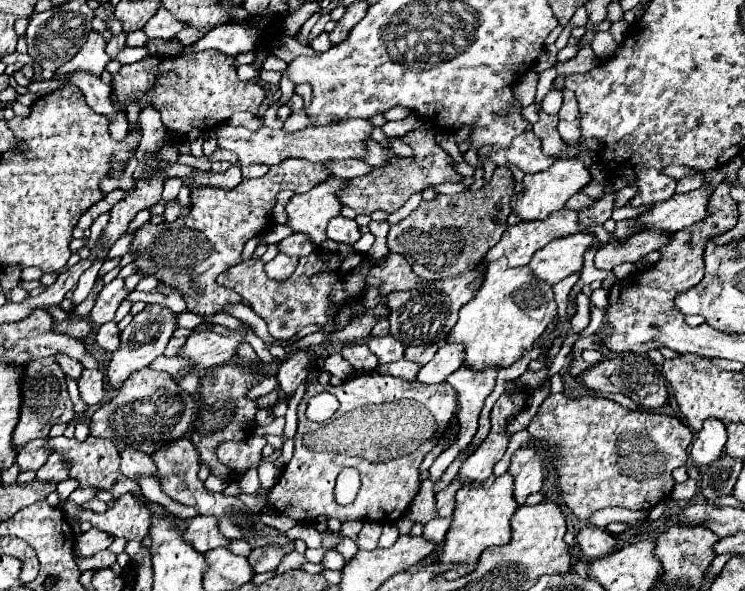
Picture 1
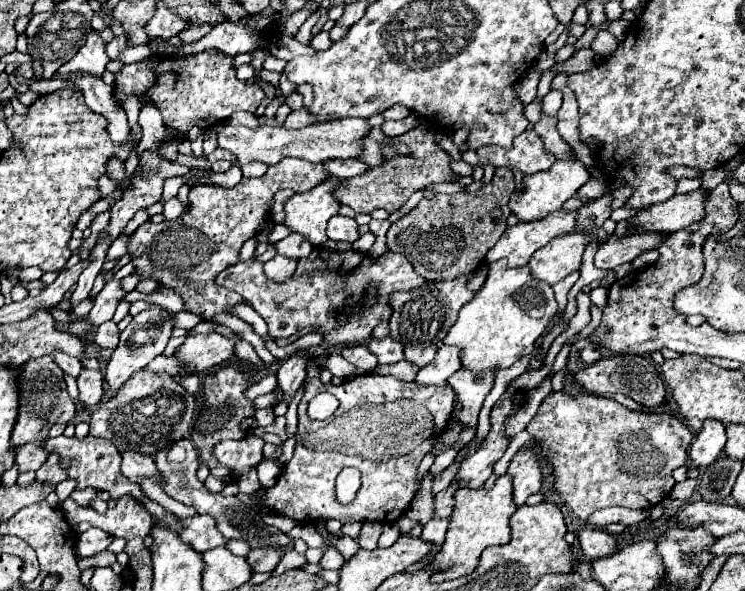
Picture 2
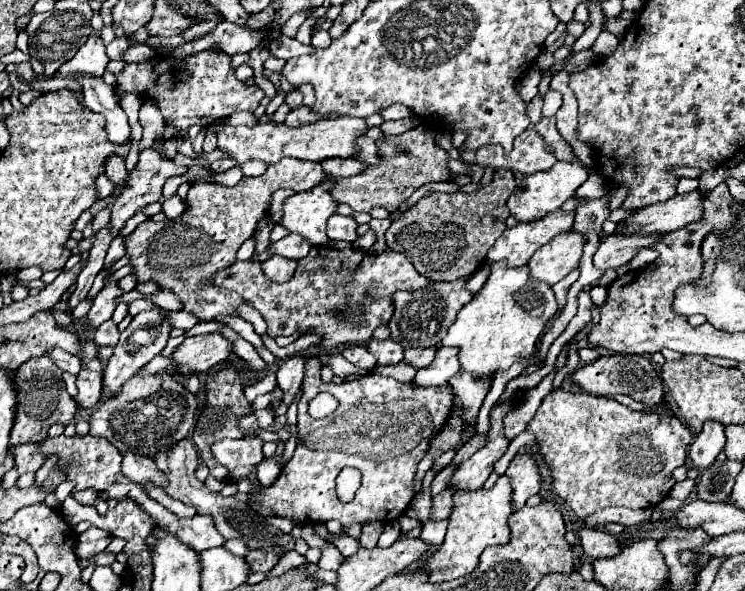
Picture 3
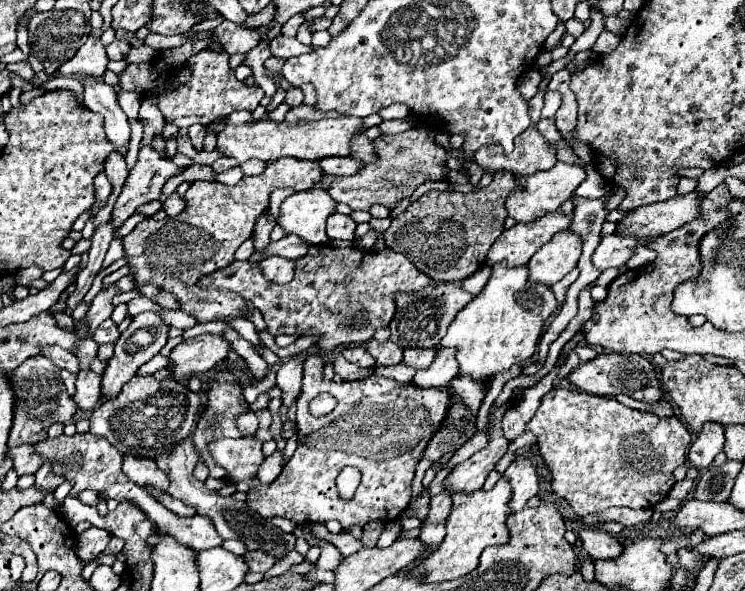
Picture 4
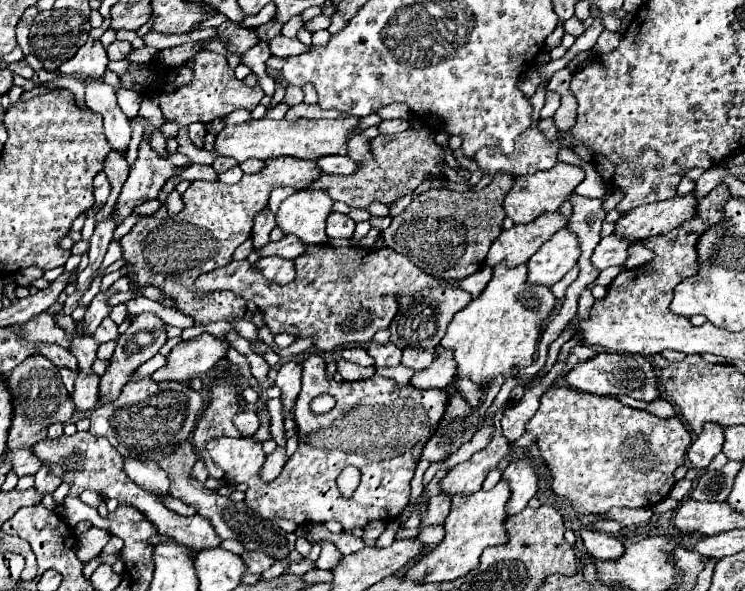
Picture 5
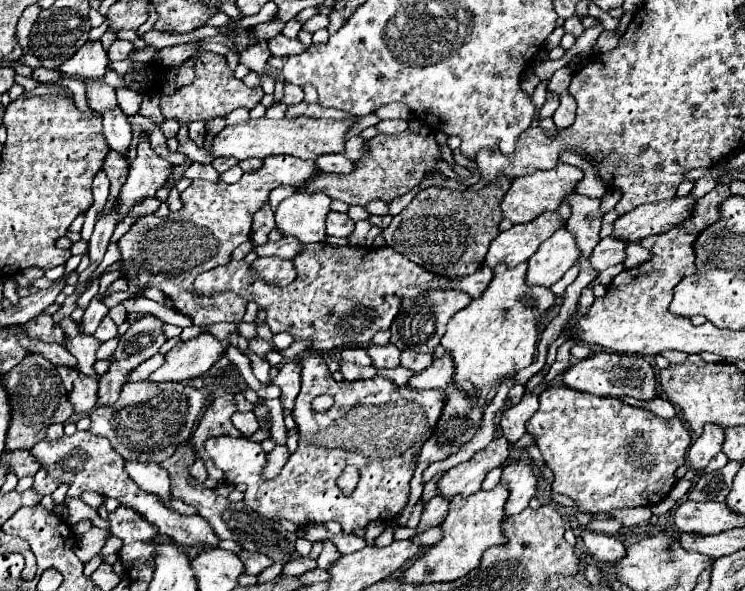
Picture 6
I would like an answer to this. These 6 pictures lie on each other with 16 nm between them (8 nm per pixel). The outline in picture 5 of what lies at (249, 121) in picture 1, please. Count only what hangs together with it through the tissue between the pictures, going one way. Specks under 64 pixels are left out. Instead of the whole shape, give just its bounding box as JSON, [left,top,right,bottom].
[225,109,251,125]

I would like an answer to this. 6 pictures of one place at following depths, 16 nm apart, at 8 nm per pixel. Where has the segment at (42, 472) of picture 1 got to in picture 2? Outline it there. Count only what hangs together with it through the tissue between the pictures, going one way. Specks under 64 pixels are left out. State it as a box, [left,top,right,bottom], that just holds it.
[36,456,66,486]

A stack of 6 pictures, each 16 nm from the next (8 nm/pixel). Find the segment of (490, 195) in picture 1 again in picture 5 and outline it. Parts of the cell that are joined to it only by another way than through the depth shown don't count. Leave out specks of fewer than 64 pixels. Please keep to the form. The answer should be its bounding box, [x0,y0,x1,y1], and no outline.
[382,174,512,280]

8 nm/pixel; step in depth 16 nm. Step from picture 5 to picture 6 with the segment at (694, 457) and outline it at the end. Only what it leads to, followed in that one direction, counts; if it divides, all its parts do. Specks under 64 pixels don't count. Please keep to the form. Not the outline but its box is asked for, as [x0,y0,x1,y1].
[688,424,724,470]

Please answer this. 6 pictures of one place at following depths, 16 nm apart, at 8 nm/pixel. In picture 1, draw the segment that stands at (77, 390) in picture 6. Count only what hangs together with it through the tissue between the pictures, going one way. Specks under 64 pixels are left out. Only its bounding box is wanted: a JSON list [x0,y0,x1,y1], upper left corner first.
[78,370,108,406]

